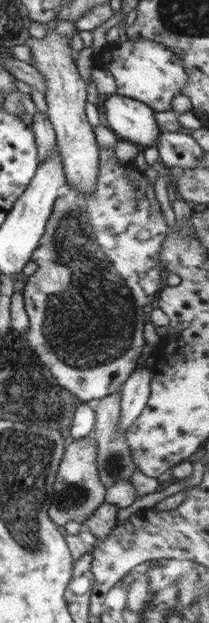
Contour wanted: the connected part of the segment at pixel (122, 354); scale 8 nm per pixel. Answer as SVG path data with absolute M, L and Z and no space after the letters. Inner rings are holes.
M102 148L100 156L100 170L97 175L97 190L93 194L83 194L79 190L69 188L65 196L61 196L55 202L55 210L48 222L47 231L44 232L43 238L40 240L39 246L36 248L35 254L32 256L33 262L37 264L37 269L32 275L25 278L21 289L23 290L24 307L29 317L29 328L26 332L19 334L23 340L27 340L27 344L41 356L41 360L45 362L45 366L50 368L52 375L57 378L57 382L73 392L79 401L95 403L109 394L121 388L124 382L132 375L139 356L143 352L143 308L151 303L157 296L165 284L165 274L159 269L161 261L159 261L159 254L161 254L161 245L164 238L168 234L167 220L163 211L161 211L161 204L157 201L154 192L154 186L149 182L144 171L141 171L136 166L121 164L112 148Z

